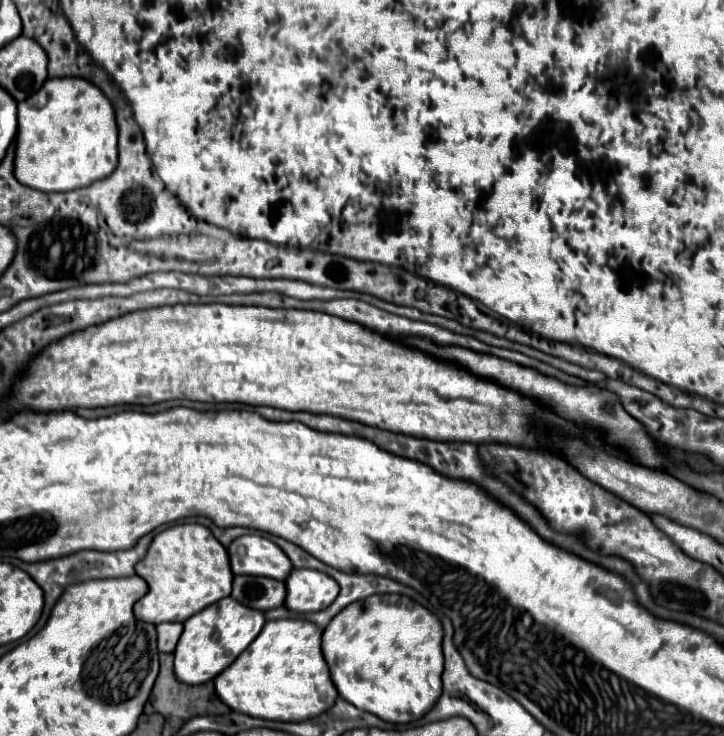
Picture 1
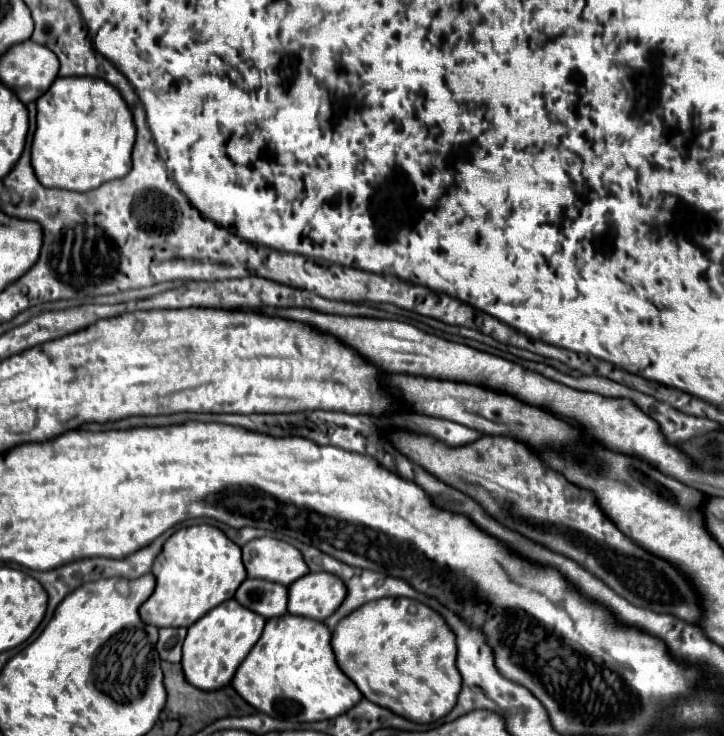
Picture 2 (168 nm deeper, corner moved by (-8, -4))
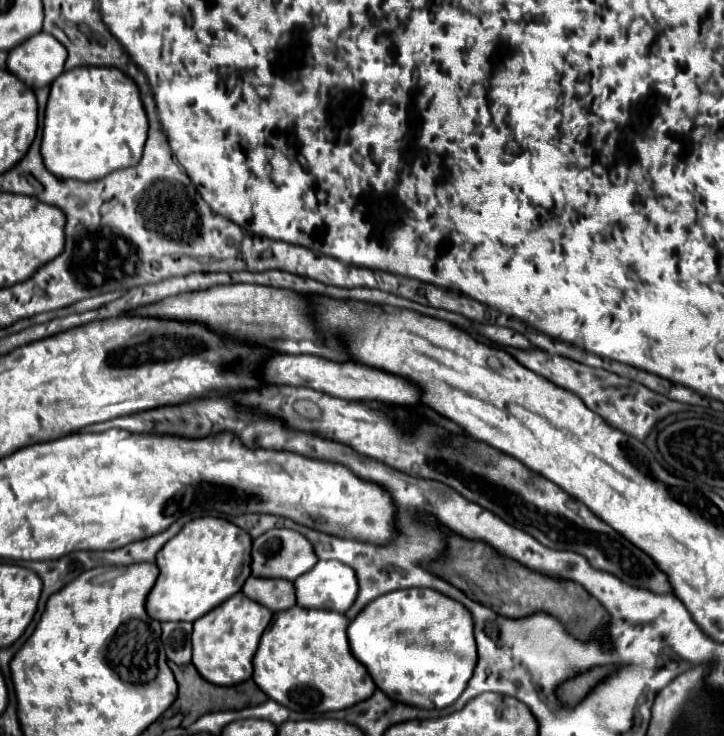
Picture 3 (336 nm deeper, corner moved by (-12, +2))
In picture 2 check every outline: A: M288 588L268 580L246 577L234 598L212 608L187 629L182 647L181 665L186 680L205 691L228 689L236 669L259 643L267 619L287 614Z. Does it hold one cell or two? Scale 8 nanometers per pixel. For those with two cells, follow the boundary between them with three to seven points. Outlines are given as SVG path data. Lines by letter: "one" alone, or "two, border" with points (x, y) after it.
A: two, border (233, 598), (250, 609), (267, 618)

